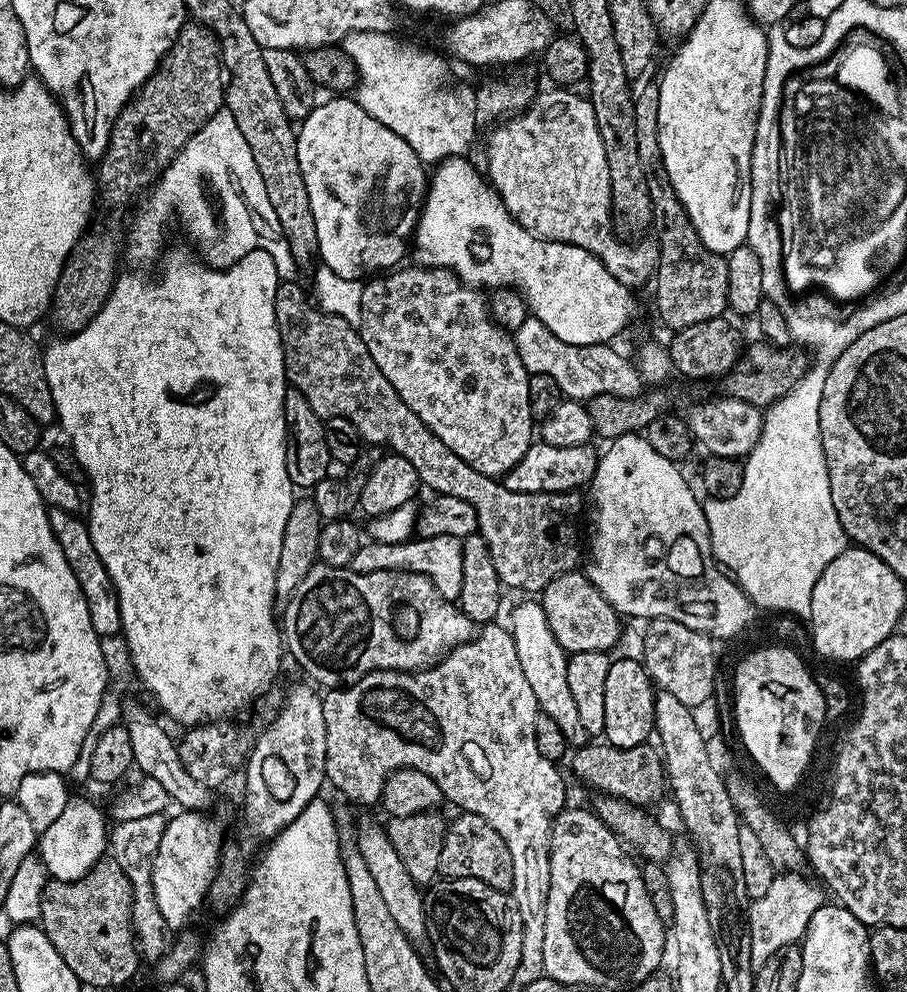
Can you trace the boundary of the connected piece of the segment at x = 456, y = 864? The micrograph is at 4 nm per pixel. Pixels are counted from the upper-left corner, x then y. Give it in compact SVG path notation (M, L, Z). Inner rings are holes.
M461 811L459 815L444 833L439 875L444 878L469 876L478 882L486 882L486 886L494 890L511 893L514 862L510 856L510 846L506 846L502 834L498 834L498 830L494 830L494 826L478 814Z

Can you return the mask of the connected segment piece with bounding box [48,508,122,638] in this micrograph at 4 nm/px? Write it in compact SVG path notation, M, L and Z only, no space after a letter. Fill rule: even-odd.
M49 508L48 521L50 530L54 530L54 538L58 538L58 546L62 546L62 554L66 554L70 570L74 570L74 578L78 578L78 586L86 598L86 606L90 610L90 623L93 624L94 630L101 638L119 637L122 632L122 610L118 606L118 590L102 558L98 558L98 550L94 550L94 542L90 542L87 523L77 513L67 512L61 508Z

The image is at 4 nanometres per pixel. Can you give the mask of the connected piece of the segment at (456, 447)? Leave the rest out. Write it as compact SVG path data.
M397 267L379 278L369 279L364 284L362 290L362 319L358 325L362 342L366 342L366 350L370 350L378 370L382 370L382 374L386 374L390 386L394 386L394 390L402 398L402 402L406 402L406 406L410 406L410 410L414 410L414 414L418 414L420 421L442 443L450 446L450 450L454 450L454 454L458 454L458 458L462 458L462 462L470 462L482 474L503 478L506 473L515 468L516 464L528 453L528 449L534 443L534 419L531 412L530 386L528 385L530 374L522 366L522 358L518 358L513 333L501 328L492 319L490 304L485 293L470 288L467 284L461 284L460 279L449 268L404 267Z

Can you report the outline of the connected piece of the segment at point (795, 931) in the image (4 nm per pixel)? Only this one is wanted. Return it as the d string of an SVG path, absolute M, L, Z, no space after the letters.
M784 872L770 882L770 890L762 898L752 900L748 905L748 925L750 926L750 954L753 969L760 969L782 950L782 946L803 941L812 915L825 903L819 883L811 884L800 872Z

